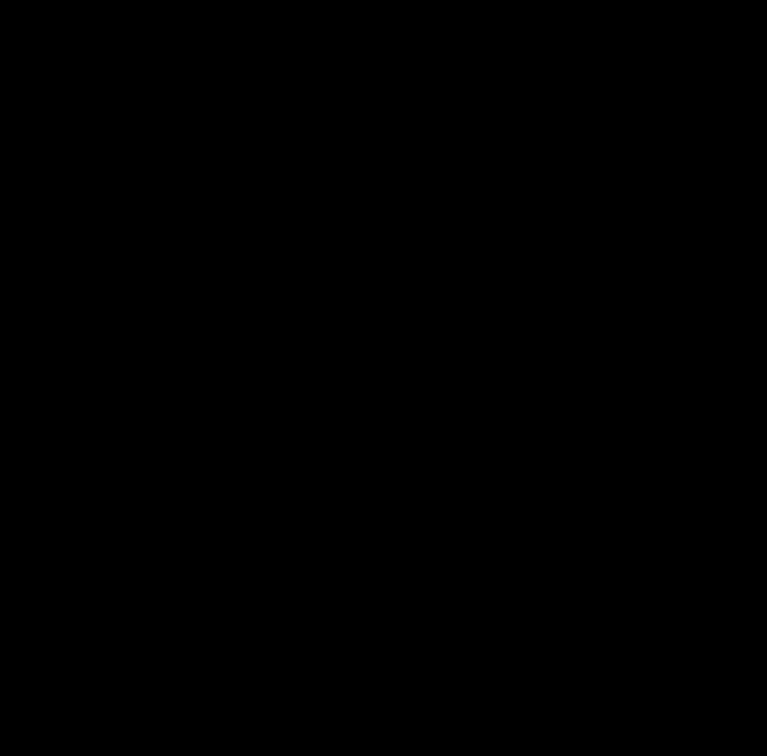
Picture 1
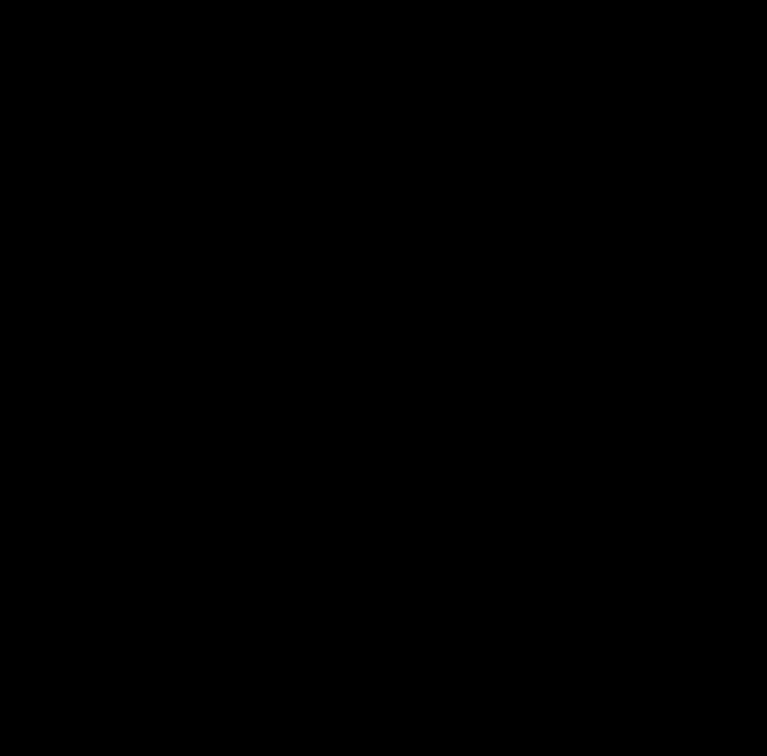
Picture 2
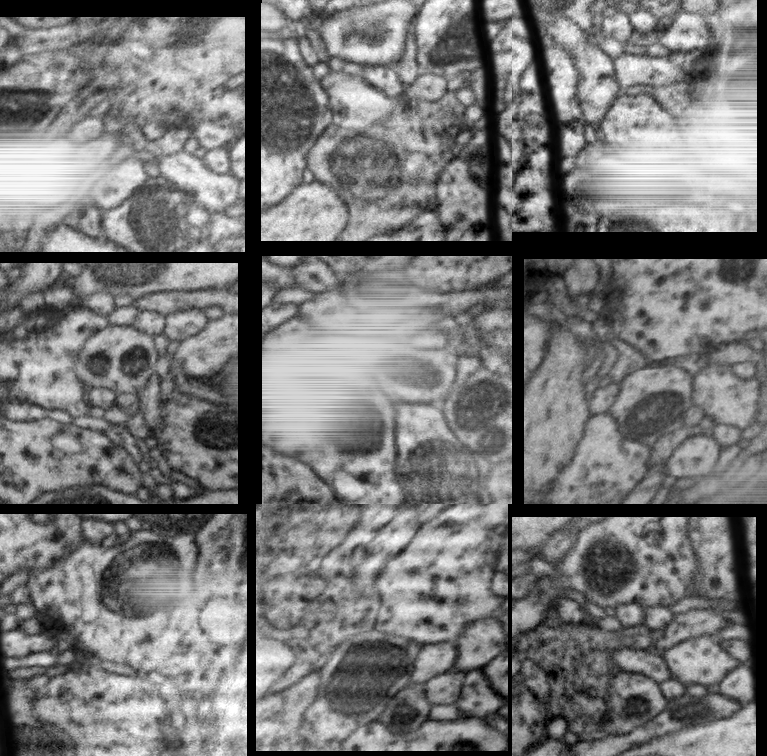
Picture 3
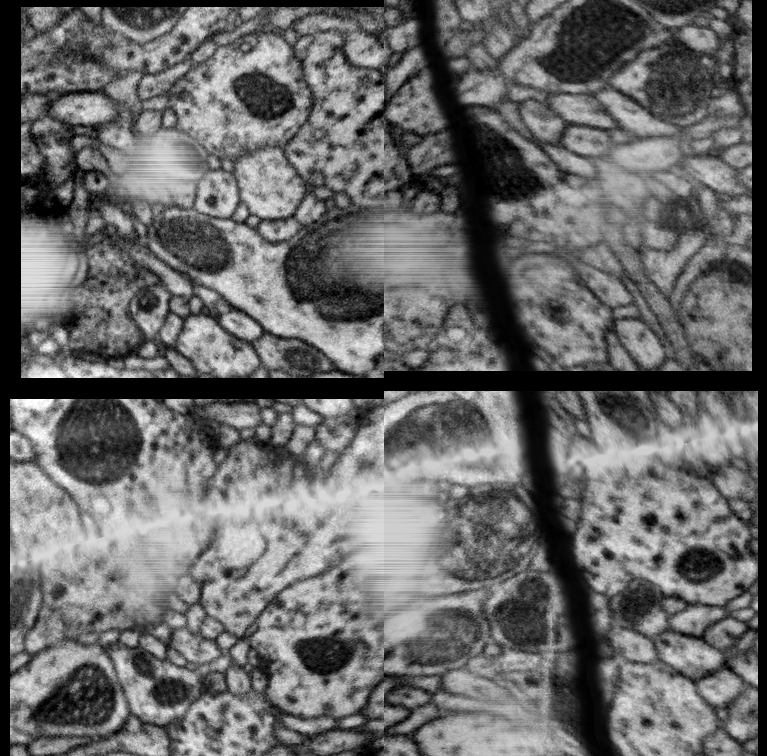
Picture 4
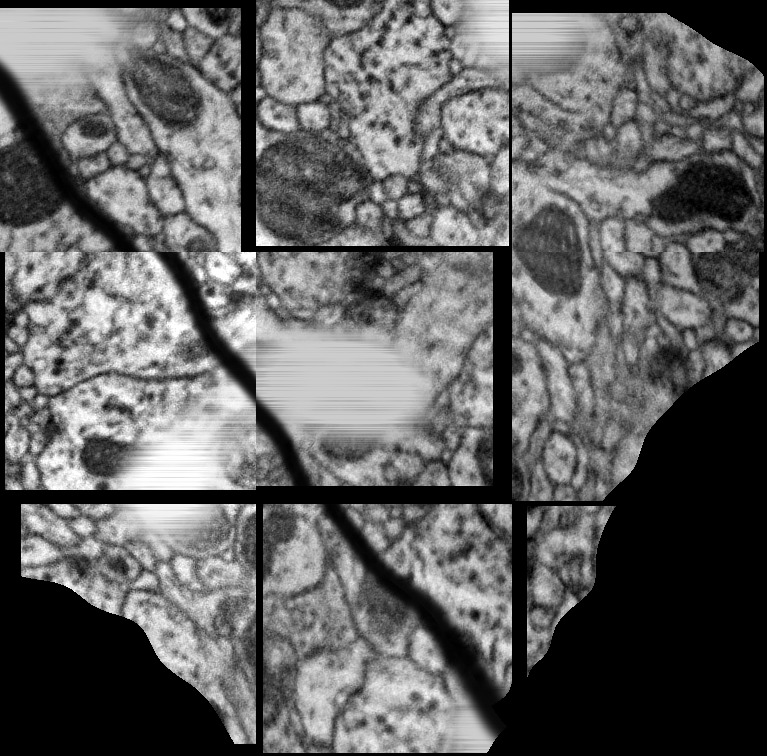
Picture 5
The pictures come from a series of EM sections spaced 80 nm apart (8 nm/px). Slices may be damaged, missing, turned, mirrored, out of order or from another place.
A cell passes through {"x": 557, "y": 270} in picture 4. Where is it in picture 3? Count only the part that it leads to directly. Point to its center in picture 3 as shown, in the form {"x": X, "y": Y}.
{"x": 608, "y": 466}

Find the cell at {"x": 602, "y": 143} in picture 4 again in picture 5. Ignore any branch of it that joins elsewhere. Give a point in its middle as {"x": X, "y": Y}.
{"x": 627, "y": 262}

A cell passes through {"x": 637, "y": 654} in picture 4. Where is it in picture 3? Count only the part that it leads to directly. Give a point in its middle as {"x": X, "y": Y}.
{"x": 435, "y": 659}

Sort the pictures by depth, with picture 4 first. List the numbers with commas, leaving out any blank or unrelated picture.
4, 5, 3

